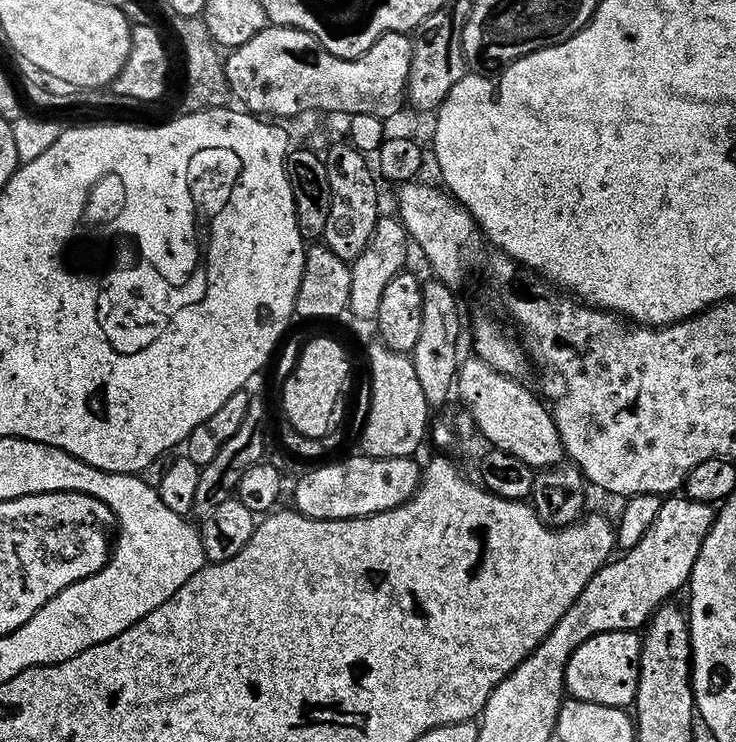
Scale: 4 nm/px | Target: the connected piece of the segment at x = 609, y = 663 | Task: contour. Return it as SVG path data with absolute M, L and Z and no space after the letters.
M627 629L603 632L589 638L572 656L567 668L565 689L569 697L592 705L631 709L636 702L642 647L641 635Z

